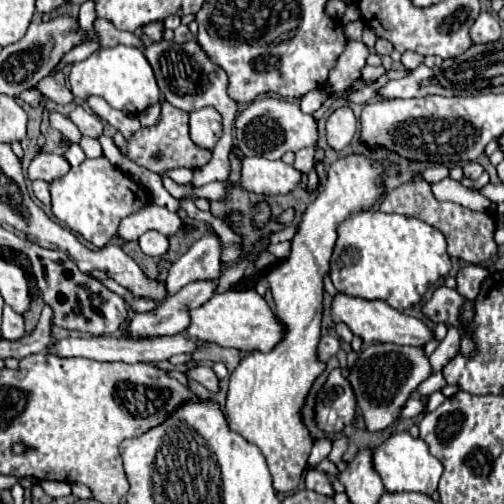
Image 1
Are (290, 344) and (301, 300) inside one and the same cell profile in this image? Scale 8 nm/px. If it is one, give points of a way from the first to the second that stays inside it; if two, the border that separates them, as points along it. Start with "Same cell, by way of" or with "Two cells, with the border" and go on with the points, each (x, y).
Same cell, by way of (297, 331)

